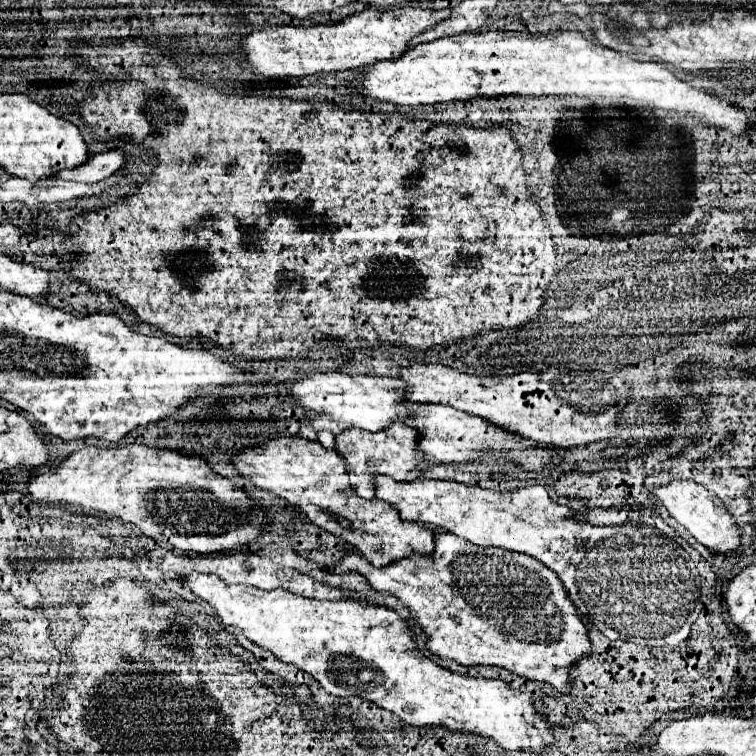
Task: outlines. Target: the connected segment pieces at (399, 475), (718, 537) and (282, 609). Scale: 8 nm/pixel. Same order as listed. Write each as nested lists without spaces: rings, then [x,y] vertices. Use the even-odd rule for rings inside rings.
[[[394,423],[386,431],[370,433],[362,429],[348,429],[336,437],[336,451],[344,455],[350,469],[372,475],[388,475],[396,481],[422,479],[422,459],[418,457],[418,437],[420,433],[404,423]]]
[[[674,479],[670,485],[660,487],[654,491],[654,497],[662,501],[662,505],[668,509],[668,513],[680,523],[684,525],[692,537],[702,543],[704,547],[708,547],[712,553],[732,553],[740,547],[740,527],[736,525],[734,517],[726,511],[726,507],[720,503],[720,499],[708,491],[704,485],[698,485],[694,481],[686,481],[686,479]]]
[[[192,573],[182,583],[208,605],[208,615],[200,621],[222,621],[222,627],[230,627],[230,632],[238,633],[238,637],[246,637],[250,645],[258,645],[274,653],[280,661],[292,663],[298,669],[310,673],[332,695],[362,697],[386,711],[392,711],[394,715],[402,717],[404,723],[414,727],[440,725],[452,733],[460,731],[490,737],[502,749],[542,753],[554,743],[552,729],[544,715],[534,709],[530,693],[514,691],[502,679],[466,677],[436,665],[430,657],[424,657],[414,641],[414,631],[398,617],[394,609],[358,601],[316,601],[286,589],[262,591],[250,585],[224,585],[216,575],[202,573]]]

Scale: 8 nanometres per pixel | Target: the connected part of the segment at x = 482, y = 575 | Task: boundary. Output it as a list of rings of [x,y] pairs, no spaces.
[[[436,533],[436,549],[432,557],[412,555],[376,569],[360,555],[350,553],[334,567],[334,573],[350,571],[364,575],[374,589],[386,591],[404,601],[410,607],[414,621],[418,621],[422,631],[428,635],[428,651],[442,659],[452,659],[458,665],[502,667],[520,677],[550,683],[566,695],[572,691],[568,677],[570,665],[592,653],[586,623],[582,623],[582,617],[578,615],[562,581],[556,573],[552,573],[552,569],[528,555],[496,547],[478,547],[452,533]]]

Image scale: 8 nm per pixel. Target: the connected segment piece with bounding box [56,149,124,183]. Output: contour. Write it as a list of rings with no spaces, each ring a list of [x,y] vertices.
[[[114,149],[114,151],[100,153],[100,155],[92,155],[84,165],[64,171],[64,173],[56,173],[56,177],[80,181],[80,183],[98,183],[110,177],[120,167],[124,167],[124,153],[120,149]]]

